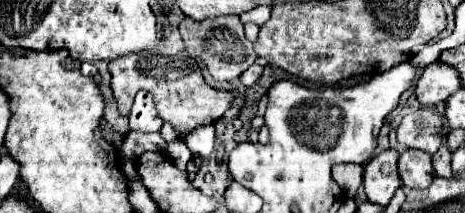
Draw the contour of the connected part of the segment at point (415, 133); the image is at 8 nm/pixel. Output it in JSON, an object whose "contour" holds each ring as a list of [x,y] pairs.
{"contour":[[[420,108],[414,114],[402,118],[398,126],[398,142],[412,150],[426,150],[434,154],[440,148],[440,128],[442,128],[442,112]]]}

